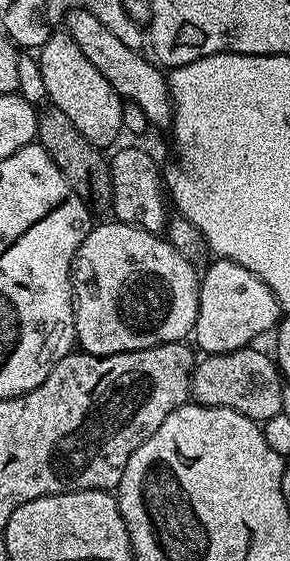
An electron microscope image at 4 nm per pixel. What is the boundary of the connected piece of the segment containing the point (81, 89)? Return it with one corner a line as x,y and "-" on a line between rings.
68,33
50,34
49,40
39,48
39,62
43,73
43,85
47,85
49,94
48,102
54,107
63,109
67,117
87,141
91,141
97,147
109,149
114,146
117,134
122,134
121,126
121,96
107,85
107,77
83,57
83,49
75,45
75,41

